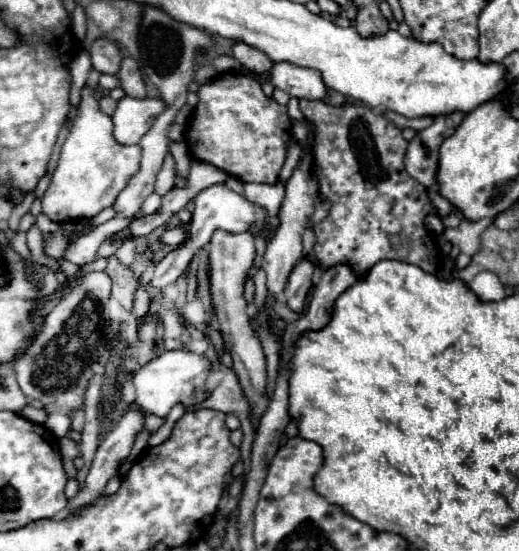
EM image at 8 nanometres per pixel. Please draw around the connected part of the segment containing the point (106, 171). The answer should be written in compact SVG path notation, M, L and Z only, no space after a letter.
M82 88L78 116L62 146L50 186L42 196L42 212L58 224L68 220L88 220L114 204L116 196L124 190L136 170L140 170L140 146L124 146L116 142L112 118L100 110L92 90Z

